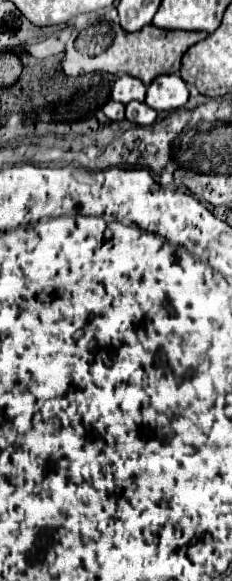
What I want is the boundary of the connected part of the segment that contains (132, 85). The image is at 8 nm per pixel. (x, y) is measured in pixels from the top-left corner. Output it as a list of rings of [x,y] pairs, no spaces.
[[[130,75],[118,77],[112,87],[112,99],[124,105],[130,101],[144,101],[144,97],[146,97],[144,83],[140,83],[140,79],[130,77]]]

